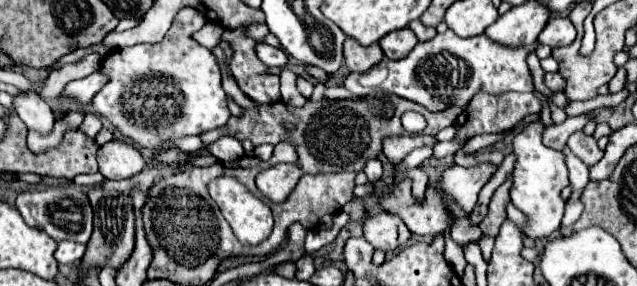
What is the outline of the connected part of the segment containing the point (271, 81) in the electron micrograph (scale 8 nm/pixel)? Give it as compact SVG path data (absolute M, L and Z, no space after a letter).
M245 27L225 29L223 39L233 45L235 55L231 59L231 73L243 93L259 103L279 101L279 77L269 73L269 67L265 67L265 63L257 57L257 43L245 37Z

